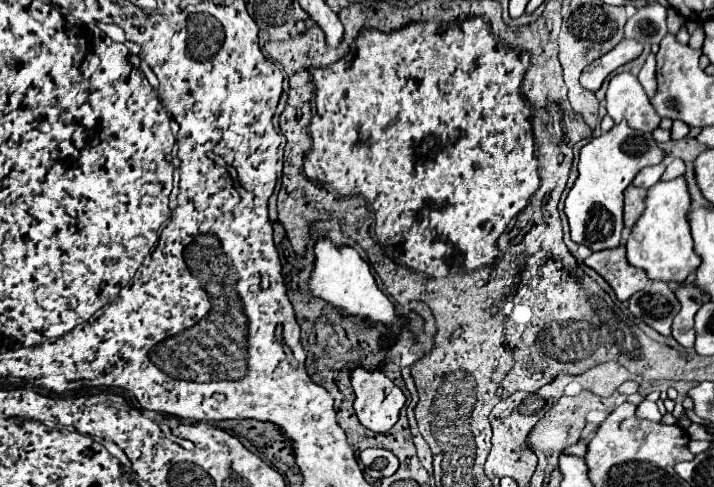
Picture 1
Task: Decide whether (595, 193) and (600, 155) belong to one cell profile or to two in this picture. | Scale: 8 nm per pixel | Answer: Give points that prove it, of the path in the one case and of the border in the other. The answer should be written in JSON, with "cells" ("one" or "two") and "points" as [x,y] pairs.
{"cells":"one","points":[[601,174]]}

